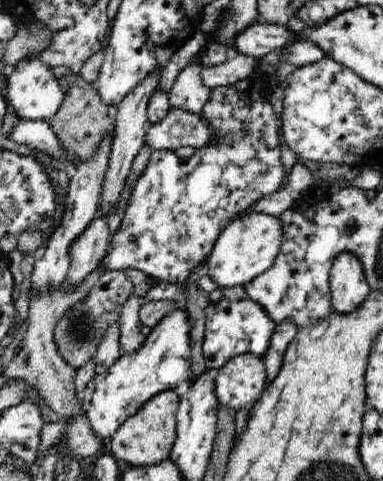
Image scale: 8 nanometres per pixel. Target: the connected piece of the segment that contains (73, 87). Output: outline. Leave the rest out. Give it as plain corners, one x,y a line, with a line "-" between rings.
80,73
63,75
59,80
66,94
57,113
47,119
47,122
59,141
66,161
77,167
96,154
101,142
113,139
118,106
117,103
105,103
93,82
85,81

